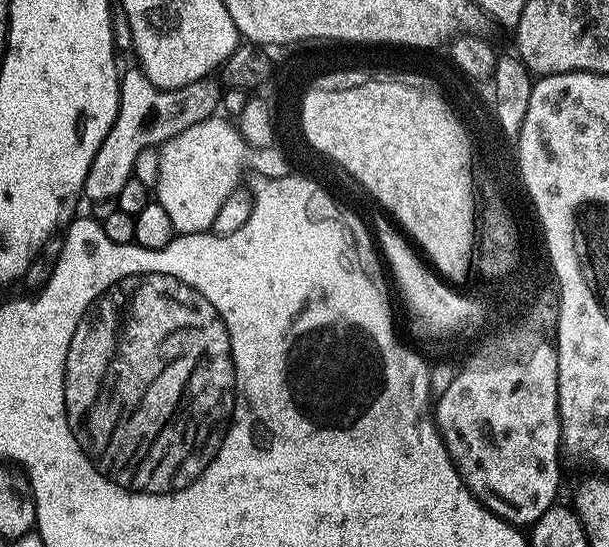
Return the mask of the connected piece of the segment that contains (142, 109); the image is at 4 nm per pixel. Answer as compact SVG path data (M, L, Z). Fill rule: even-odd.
M133 66L132 69L123 71L119 79L119 101L118 114L114 121L113 128L109 130L108 136L103 140L100 148L94 153L92 164L89 166L88 176L85 177L83 186L83 197L94 202L100 200L115 199L120 189L124 188L129 178L133 177L134 164L144 148L150 146L160 146L170 138L174 138L182 131L186 131L192 124L203 122L205 119L213 117L217 113L217 106L221 105L224 90L214 80L215 77L207 76L192 83L190 86L180 90L159 90L139 67Z

